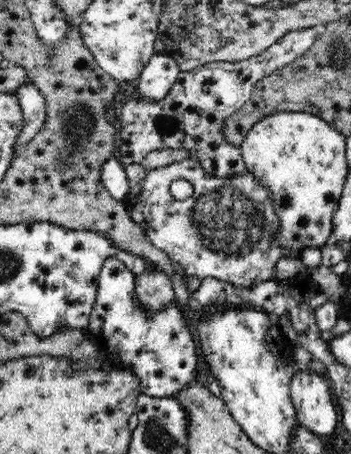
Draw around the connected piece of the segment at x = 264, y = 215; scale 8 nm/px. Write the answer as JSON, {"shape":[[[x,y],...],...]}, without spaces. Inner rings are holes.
{"shape":[[[190,157],[183,159],[182,161],[171,163],[155,169],[145,169],[143,165],[137,162],[137,164],[125,165],[125,172],[127,173],[127,179],[129,179],[129,194],[127,194],[126,198],[121,200],[121,202],[125,205],[125,210],[127,210],[129,215],[131,215],[133,221],[141,226],[145,236],[149,237],[149,240],[151,240],[151,242],[155,245],[155,248],[162,250],[171,260],[175,260],[175,262],[181,264],[181,268],[185,270],[186,276],[197,276],[197,278],[201,279],[205,277],[213,277],[221,281],[249,288],[255,286],[258,282],[275,279],[275,264],[281,257],[290,256],[290,254],[288,254],[288,250],[286,250],[284,247],[281,247],[280,244],[277,243],[277,218],[276,214],[274,214],[274,208],[272,207],[272,199],[265,200],[265,196],[269,196],[268,190],[266,190],[262,184],[257,183],[257,180],[253,179],[253,176],[249,175],[248,172],[245,172],[245,174],[233,174],[233,176],[225,176],[225,178],[217,178],[216,176],[207,174],[202,169],[199,161],[196,158]],[[179,178],[189,180],[193,186],[192,197],[183,201],[173,199],[168,189],[169,184],[171,184],[173,180],[177,180]]]}

